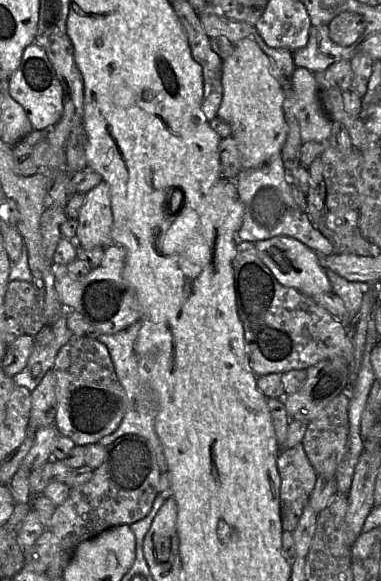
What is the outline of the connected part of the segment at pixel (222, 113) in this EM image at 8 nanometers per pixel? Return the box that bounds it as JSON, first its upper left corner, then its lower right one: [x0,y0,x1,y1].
[217,38,288,169]

